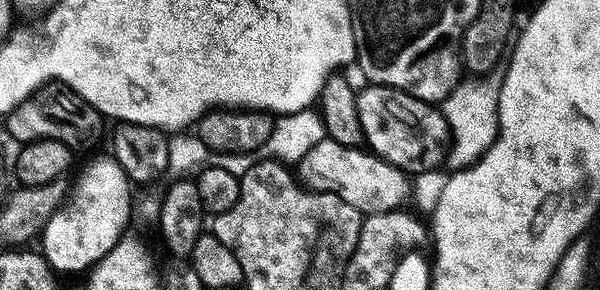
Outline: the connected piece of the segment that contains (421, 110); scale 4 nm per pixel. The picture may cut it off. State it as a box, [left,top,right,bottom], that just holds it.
[357,83,451,175]

